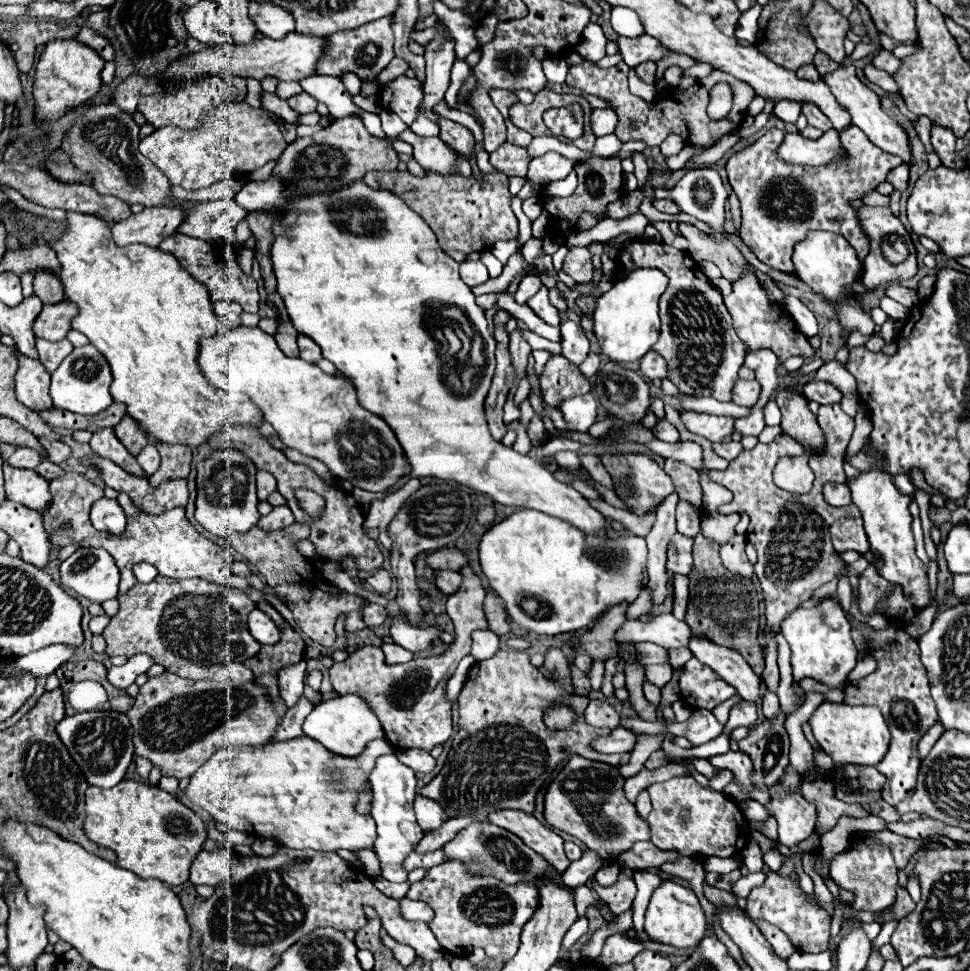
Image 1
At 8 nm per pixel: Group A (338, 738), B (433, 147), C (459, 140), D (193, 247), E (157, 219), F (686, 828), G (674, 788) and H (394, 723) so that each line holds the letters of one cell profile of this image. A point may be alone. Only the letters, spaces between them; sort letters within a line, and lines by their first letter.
A
B
C
D
E
F G
H

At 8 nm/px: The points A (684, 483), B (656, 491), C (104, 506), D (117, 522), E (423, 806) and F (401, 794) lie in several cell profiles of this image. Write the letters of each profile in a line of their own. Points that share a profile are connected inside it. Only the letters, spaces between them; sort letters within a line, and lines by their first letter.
A
B
C D
E
F

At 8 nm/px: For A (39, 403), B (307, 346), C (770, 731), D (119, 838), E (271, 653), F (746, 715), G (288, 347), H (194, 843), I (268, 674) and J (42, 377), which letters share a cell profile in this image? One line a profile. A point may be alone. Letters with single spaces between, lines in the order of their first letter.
A J
B
C
D H
E I
F
G

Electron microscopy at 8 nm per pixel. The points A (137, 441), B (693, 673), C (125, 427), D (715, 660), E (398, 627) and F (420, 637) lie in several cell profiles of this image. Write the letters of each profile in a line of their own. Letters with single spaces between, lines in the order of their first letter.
A C
B
D
E F

